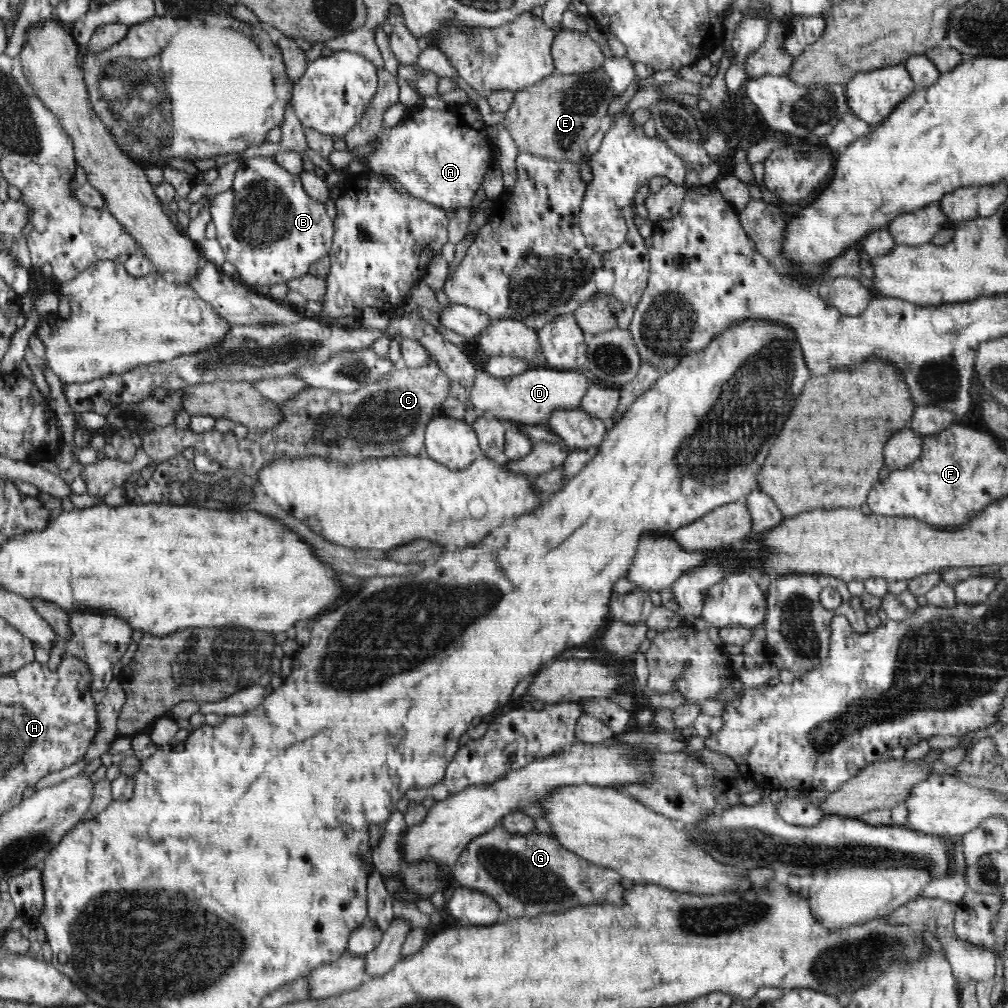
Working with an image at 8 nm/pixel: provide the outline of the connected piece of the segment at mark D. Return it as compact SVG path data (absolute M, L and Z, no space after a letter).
M530 368L522 374L497 378L488 371L478 371L474 386L469 390L469 402L480 416L490 416L510 423L544 424L556 410L580 409L580 401L591 385L592 377L577 371L550 368Z

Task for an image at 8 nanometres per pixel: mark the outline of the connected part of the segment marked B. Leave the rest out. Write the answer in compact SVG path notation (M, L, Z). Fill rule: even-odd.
M255 156L245 160L236 172L230 190L211 197L209 211L225 260L236 266L246 286L256 286L262 290L270 284L290 282L304 276L312 262L322 260L322 256L331 252L335 227L324 209L324 203L308 196L303 190L300 176L288 173L273 156Z

